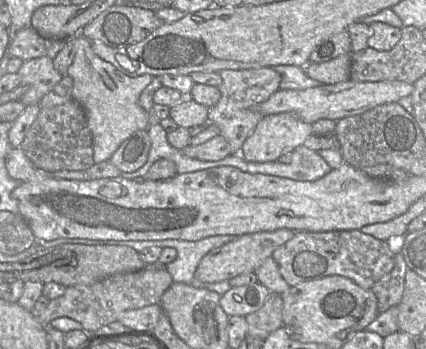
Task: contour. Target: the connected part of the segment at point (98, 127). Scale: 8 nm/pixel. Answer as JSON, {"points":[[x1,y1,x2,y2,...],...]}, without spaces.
{"points":[[78,34,71,39,75,55,67,75,73,80,72,96,86,113,93,139,93,161,97,164,109,160,121,143,133,133,148,129,150,115,138,101,154,76,144,74,128,77,95,55,91,49,91,41,83,35]]}

